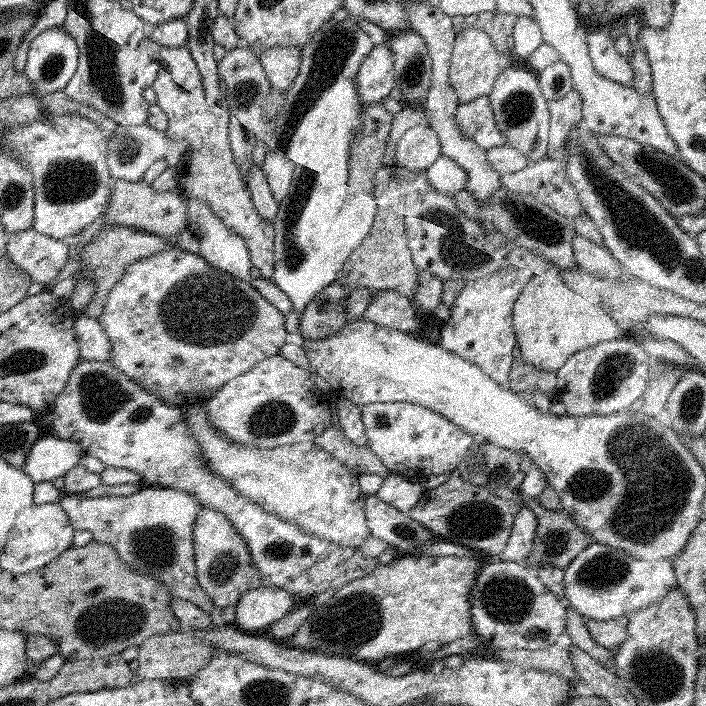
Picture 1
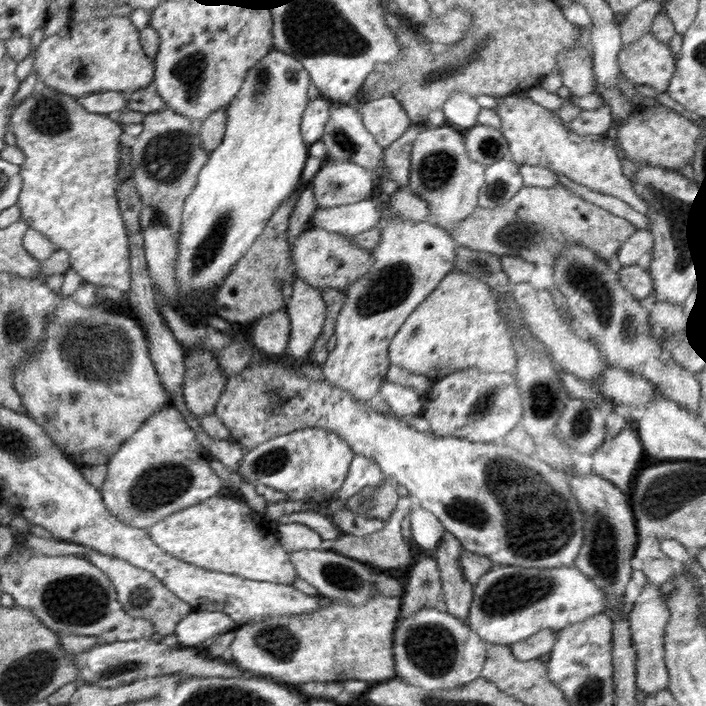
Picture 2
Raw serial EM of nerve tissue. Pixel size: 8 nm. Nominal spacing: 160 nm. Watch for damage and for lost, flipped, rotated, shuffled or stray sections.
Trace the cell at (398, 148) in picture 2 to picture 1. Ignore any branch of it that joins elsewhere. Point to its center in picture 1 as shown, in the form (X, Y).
(476, 119)

